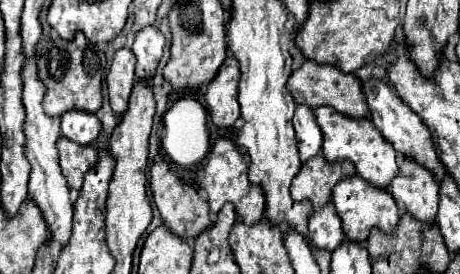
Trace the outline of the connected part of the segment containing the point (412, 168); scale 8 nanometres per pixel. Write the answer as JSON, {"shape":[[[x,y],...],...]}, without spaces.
{"shape":[[[399,157],[397,161],[399,173],[387,187],[389,193],[407,213],[421,221],[433,221],[437,217],[439,205],[439,185],[435,185],[435,177],[431,177],[423,165],[407,161],[407,157]]]}

